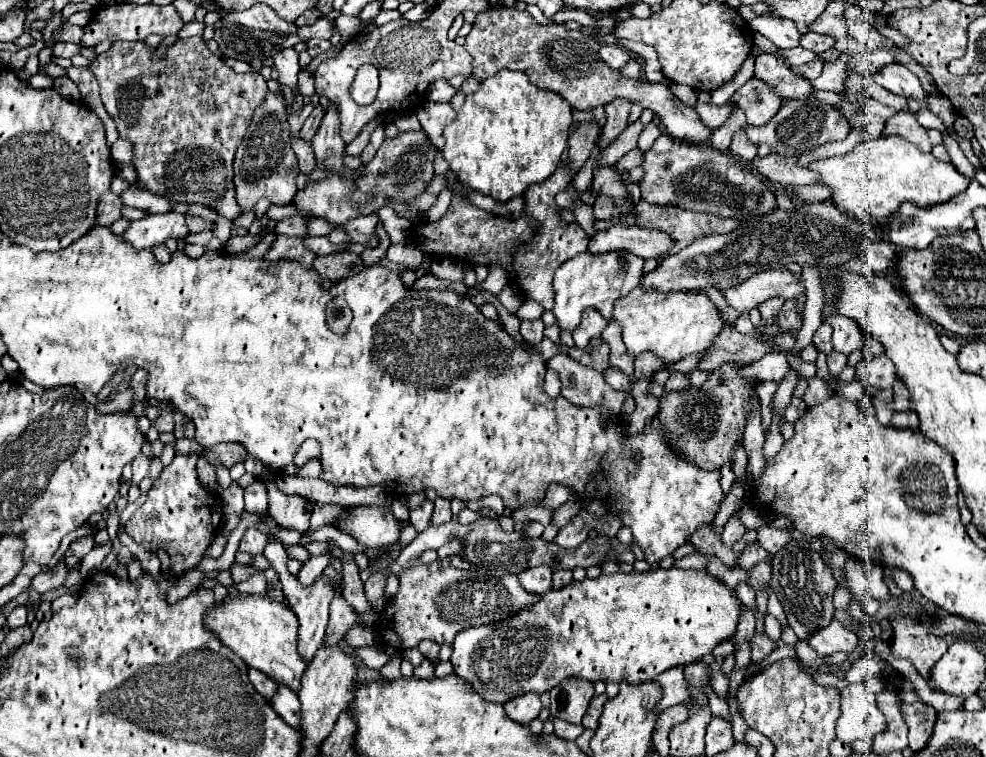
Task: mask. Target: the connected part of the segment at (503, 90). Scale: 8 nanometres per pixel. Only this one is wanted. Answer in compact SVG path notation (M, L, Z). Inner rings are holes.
M502 69L494 77L482 81L480 89L466 97L456 119L444 129L446 145L442 149L450 169L474 191L490 195L496 201L510 201L522 195L528 185L542 183L556 171L556 165L566 149L566 135L572 123L572 109L562 95L530 85L528 77L520 71Z

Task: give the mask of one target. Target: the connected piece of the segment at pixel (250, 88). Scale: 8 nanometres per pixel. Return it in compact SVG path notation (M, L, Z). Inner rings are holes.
M202 37L178 39L168 49L166 57L154 57L152 49L142 41L114 41L106 53L96 55L90 69L100 83L106 111L114 117L120 135L128 137L134 145L134 167L142 189L164 195L174 203L204 203L234 221L242 211L234 199L232 161L248 125L252 123L254 111L266 101L268 85L264 77L256 73L234 73L222 59L208 51Z

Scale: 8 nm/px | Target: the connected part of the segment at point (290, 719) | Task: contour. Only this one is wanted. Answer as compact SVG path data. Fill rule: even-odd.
M278 687L276 695L272 697L272 707L288 725L300 729L300 701L296 699L294 691L288 691L288 687Z

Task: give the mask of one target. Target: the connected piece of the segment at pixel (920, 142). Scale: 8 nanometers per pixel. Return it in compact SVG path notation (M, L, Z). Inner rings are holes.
M900 111L900 113L892 115L892 117L886 121L884 135L904 137L904 139L908 139L910 143L922 147L926 153L930 153L930 149L932 149L928 137L926 137L924 127L914 119L912 113L902 113L902 111Z

